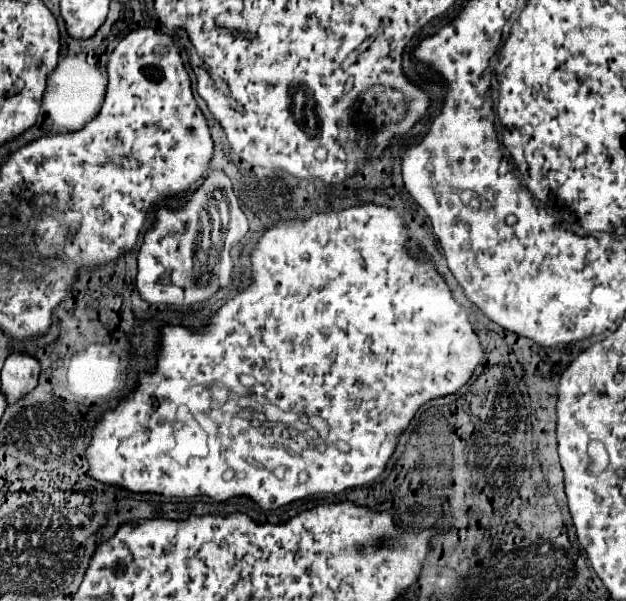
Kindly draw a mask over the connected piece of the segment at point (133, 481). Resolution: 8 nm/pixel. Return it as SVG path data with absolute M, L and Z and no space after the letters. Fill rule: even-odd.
M361 202L339 212L311 214L307 218L295 218L271 226L251 250L251 284L243 292L227 300L205 328L193 332L187 326L163 326L161 342L157 348L157 366L153 370L141 370L137 374L137 388L121 398L115 410L103 412L95 422L93 438L85 452L89 462L89 476L101 484L119 486L135 494L163 494L167 498L209 496L217 502L245 496L253 500L261 510L275 510L313 494L337 494L347 488L375 482L387 468L387 462L393 456L401 434L407 430L417 410L433 398L443 398L459 392L461 386L469 382L473 370L485 356L465 310L453 300L449 286L445 284L437 268L431 262L425 262L409 252L409 238L411 232L407 230L403 216L393 208L377 206L373 202ZM241 396L255 398L261 404L277 404L281 410L321 416L331 428L329 434L331 440L335 440L335 450L325 448L323 452L319 452L313 446L303 448L303 442L299 442L299 438L283 438L279 432L263 436L263 428L253 428L245 414L237 414L241 412L241 408L237 408L237 400Z

